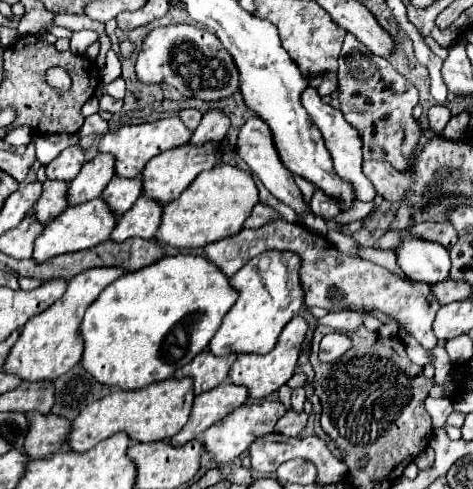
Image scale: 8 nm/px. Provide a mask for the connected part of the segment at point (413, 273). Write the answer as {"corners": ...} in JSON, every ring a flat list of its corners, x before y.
{"corners":[[404,235,394,247,396,263,410,281,440,283,450,273,450,253,440,243]]}

